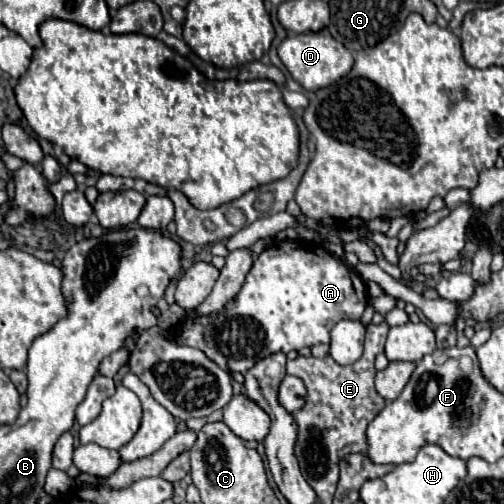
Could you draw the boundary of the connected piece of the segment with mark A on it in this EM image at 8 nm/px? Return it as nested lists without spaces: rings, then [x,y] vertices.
[[[290,240],[290,242],[276,242],[268,246],[258,260],[254,262],[250,274],[246,276],[246,282],[240,290],[240,294],[226,304],[222,318],[218,314],[210,316],[194,316],[194,310],[188,310],[180,324],[172,330],[172,340],[176,344],[186,344],[192,348],[202,350],[212,362],[216,362],[222,370],[228,374],[240,372],[246,374],[258,360],[290,350],[300,350],[304,346],[314,344],[328,344],[330,342],[330,330],[340,320],[360,320],[364,308],[368,304],[368,290],[364,280],[344,266],[344,262],[326,252],[322,244],[308,242],[308,240]]]

